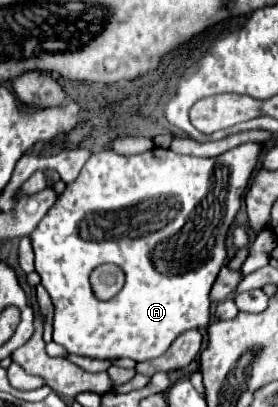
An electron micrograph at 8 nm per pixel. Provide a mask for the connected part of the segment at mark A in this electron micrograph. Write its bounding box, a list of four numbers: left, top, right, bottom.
[28,144,262,362]

